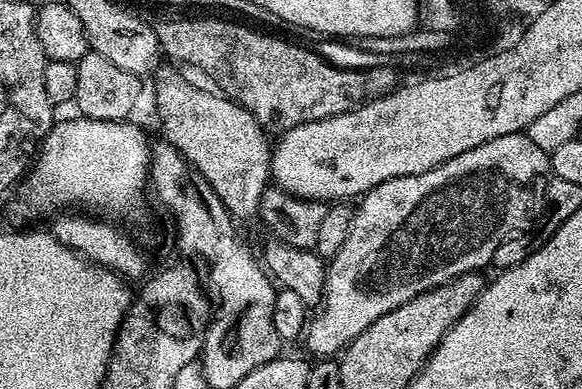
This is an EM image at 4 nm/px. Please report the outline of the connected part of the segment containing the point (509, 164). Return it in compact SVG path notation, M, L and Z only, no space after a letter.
M515 132L482 142L482 146L474 146L474 150L466 150L466 154L458 154L422 174L390 178L363 193L361 204L355 205L350 234L342 250L327 261L324 298L307 321L302 344L316 358L335 357L350 341L358 338L370 322L378 322L382 314L398 310L402 302L410 302L410 298L418 298L418 294L462 274L489 267L494 250L498 250L500 243L509 239L524 220L524 208L520 204L528 200L528 187L549 168L549 153L534 146L524 132Z

